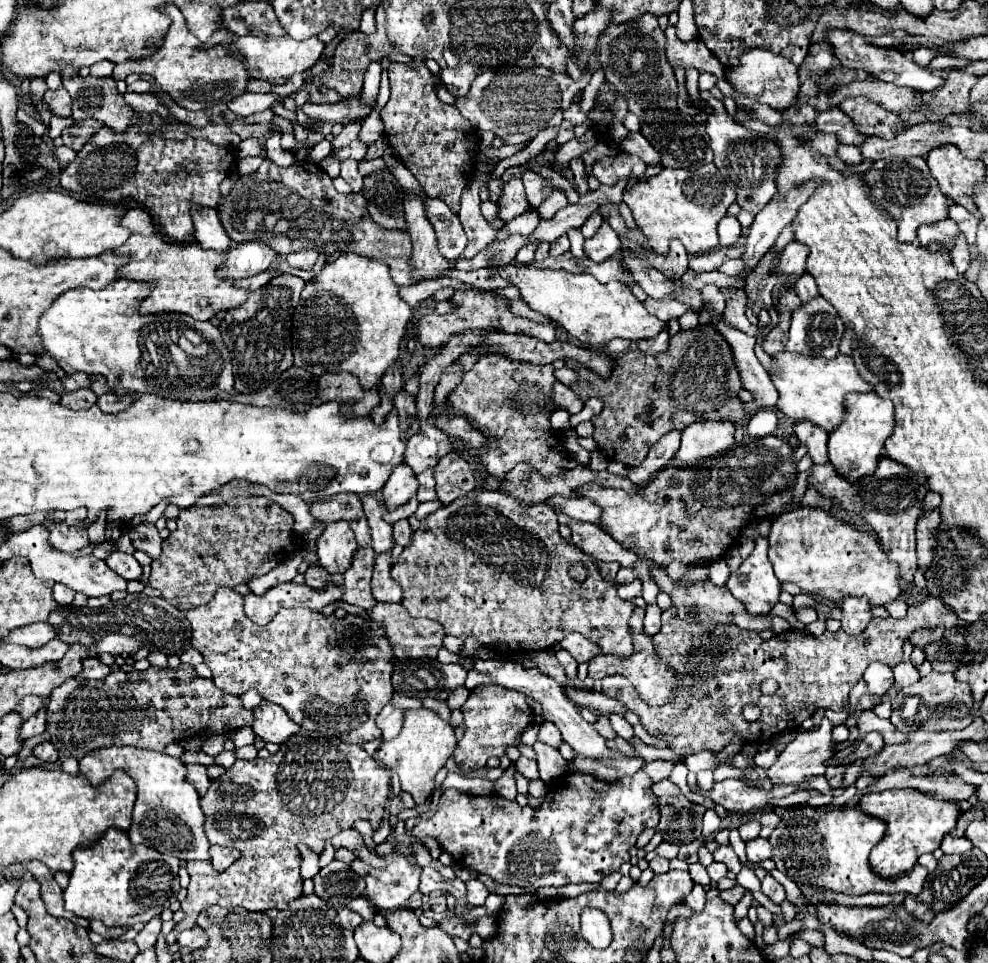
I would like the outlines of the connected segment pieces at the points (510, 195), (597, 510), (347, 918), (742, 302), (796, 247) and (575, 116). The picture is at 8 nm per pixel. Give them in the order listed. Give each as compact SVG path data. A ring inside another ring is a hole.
M513 177L503 187L503 197L501 197L501 203L499 203L499 217L507 223L517 215L527 213L529 209L531 207L529 207L527 197L525 197L525 187L523 187L519 177Z
M559 495L547 499L547 503L553 507L553 509L561 509L563 513L567 513L569 517L575 517L579 521L587 521L587 523L593 523L593 525L599 525L601 521L601 507L597 503L593 503L591 499L563 499Z
M343 907L343 909L339 909L339 919L341 919L343 927L351 927L351 929L355 929L355 927L359 927L359 925L363 923L363 917L361 917L359 913L351 911L349 907Z
M721 289L726 301L726 310L723 313L723 318L726 323L733 325L733 327L747 333L747 335L759 335L759 333L767 333L769 329L763 327L763 329L757 329L755 325L751 325L746 317L746 296L742 290Z
M791 241L781 257L779 257L779 273L787 275L787 277L801 277L805 273L805 261L807 261L807 251L809 247L799 243L799 241Z
M571 105L571 107L569 107L565 113L563 113L563 119L571 121L573 125L581 125L581 123L587 119L587 115L579 111L579 105Z

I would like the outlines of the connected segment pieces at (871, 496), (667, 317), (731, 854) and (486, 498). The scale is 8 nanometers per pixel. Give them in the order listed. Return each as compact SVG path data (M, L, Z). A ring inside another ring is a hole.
M881 457L879 465L873 475L861 479L861 483L853 485L843 481L831 463L813 465L813 475L809 477L809 485L813 485L819 493L827 496L849 511L861 515L877 533L881 545L887 549L889 559L899 565L901 579L913 583L913 575L917 571L917 557L915 557L915 523L923 509L923 499L927 495L927 477L923 473L915 473L905 465Z
M647 297L643 305L651 315L659 317L661 321L671 321L675 317L681 317L685 311L689 311L689 307L683 307L683 303L679 301L655 301L651 297Z
M721 845L715 853L713 853L713 859L719 861L719 863L725 863L729 871L733 873L739 873L741 871L741 861L739 857L735 855L735 851L731 849L731 845Z
M481 491L459 497L423 521L419 531L413 533L413 543L403 549L391 569L391 577L403 589L401 605L413 617L433 619L443 625L445 635L461 639L473 637L483 647L501 655L505 653L505 657L551 649L551 645L559 643L569 633L581 633L593 643L599 643L605 655L629 657L633 653L629 617L635 605L617 597L617 587L601 577L595 559L581 553L559 535L557 513L547 503L519 507L519 503L503 495L503 491ZM579 559L589 569L583 583L569 577L571 563Z

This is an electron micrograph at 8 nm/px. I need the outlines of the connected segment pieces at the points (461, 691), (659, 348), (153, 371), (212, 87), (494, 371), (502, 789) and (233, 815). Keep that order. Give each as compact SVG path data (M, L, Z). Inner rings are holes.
M459 687L459 689L451 691L451 695L449 695L449 699L447 699L447 705L449 705L451 709L459 709L459 707L467 701L467 697L469 697L469 689Z
M667 327L653 339L641 339L637 341L637 347L647 353L647 355L657 355L657 353L663 353L667 347L669 347L669 333L667 333Z
M119 279L111 285L107 285L101 291L93 291L87 287L71 289L63 293L51 307L41 315L39 321L39 335L43 339L43 347L47 353L51 353L61 369L65 373L83 371L87 375L99 373L107 379L107 385L111 391L119 397L123 395L141 395L141 393L155 393L165 399L177 399L177 401L211 401L217 397L219 391L233 391L233 371L231 363L225 361L221 365L219 373L219 357L223 353L223 339L221 331L213 327L211 323L197 323L189 315L181 313L161 313L161 315L141 315L139 307L141 301L147 299L147 291L151 289L151 283L139 283L129 279ZM141 329L145 333L143 337L143 367L141 367ZM181 335L187 337L187 351L181 351L179 339Z
M165 7L163 13L171 15L171 21L173 21L163 47L159 51L155 51L153 55L143 57L139 61L125 61L121 65L115 65L113 79L115 81L125 79L129 73L149 73L155 77L159 87L167 95L171 95L171 99L179 107L185 107L191 111L209 109L219 103L229 103L237 95L243 95L249 75L247 75L247 69L243 67L241 59L227 55L229 43L219 45L219 47L201 49L199 39L195 39L195 35L191 35L191 31L187 31L187 25L183 23L183 15L181 15L181 11L177 11L177 7Z
M485 355L475 367L463 375L463 383L449 393L449 411L463 415L483 431L489 447L481 457L485 469L503 477L517 463L531 463L541 475L561 475L565 447L561 435L551 429L549 417L553 411L553 365L533 365L511 361L501 355Z
M507 767L507 769L503 771L503 775L501 775L501 779L495 781L495 791L501 793L503 797L507 797L507 799L515 799L515 795L517 795L513 773L515 773L515 769Z
M293 735L287 739L275 755L265 759L251 761L235 761L225 775L211 783L211 791L201 797L201 809L205 813L205 831L211 843L229 845L241 851L241 857L223 873L217 873L211 863L189 865L187 871L191 875L191 883L187 887L187 897L181 903L185 911L183 921L177 923L167 936L167 943L173 943L175 937L186 929L197 925L200 913L207 911L211 905L221 907L245 907L247 911L267 911L267 909L283 909L291 899L297 899L303 891L303 879L299 875L301 855L295 843L303 841L317 855L323 853L325 841L337 835L343 829L353 827L355 821L367 819L373 829L379 829L385 817L385 805L391 791L391 771L377 763L371 755L365 753L363 747L343 743L339 739L313 739Z

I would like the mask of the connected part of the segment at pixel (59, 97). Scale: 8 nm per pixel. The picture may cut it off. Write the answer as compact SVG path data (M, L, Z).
M63 87L57 89L57 91L49 89L45 93L43 101L45 101L45 105L49 107L49 111L53 115L57 115L57 117L71 117L69 115L69 95L67 95L67 91Z

